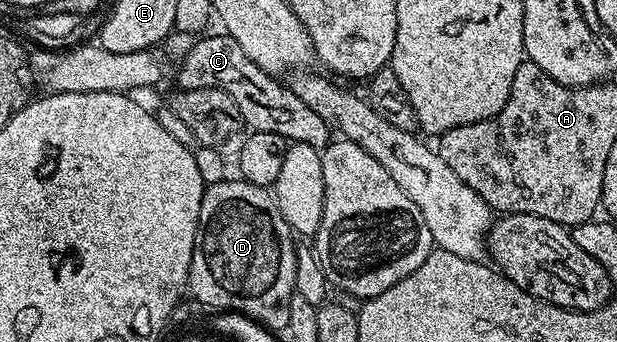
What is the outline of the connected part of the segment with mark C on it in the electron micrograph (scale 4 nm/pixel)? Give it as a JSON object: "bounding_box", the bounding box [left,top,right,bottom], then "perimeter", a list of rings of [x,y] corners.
{"bounding_box":[176,32,332,150],"perimeter":[[[224,32],[208,35],[195,39],[198,41],[191,46],[180,66],[176,80],[178,82],[177,87],[181,91],[186,89],[220,89],[234,100],[235,105],[239,108],[240,119],[247,129],[278,134],[286,141],[308,144],[319,150],[328,147],[332,140],[331,128],[323,118],[310,109],[310,106],[306,105],[306,102],[302,101],[302,98],[298,98],[294,94],[291,87],[285,83],[284,85],[280,84],[281,81],[277,77],[269,75],[256,63],[251,62],[242,46],[239,46],[232,36]]]}

